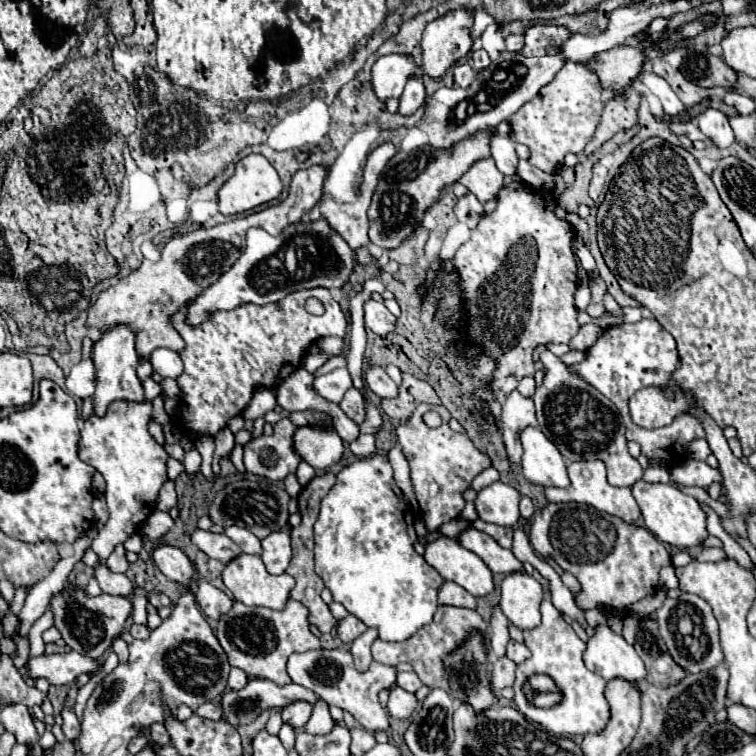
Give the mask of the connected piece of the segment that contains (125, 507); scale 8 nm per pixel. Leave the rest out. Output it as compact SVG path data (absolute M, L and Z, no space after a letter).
M118 401L110 403L102 419L98 419L98 415L94 413L88 419L82 419L78 457L100 471L106 479L104 495L108 501L110 519L92 541L92 551L100 559L108 559L108 555L118 545L122 545L134 531L142 527L146 517L156 509L158 491L168 479L166 461L170 455L166 453L164 445L156 443L156 439L148 431L148 425L154 421L152 411L152 401Z

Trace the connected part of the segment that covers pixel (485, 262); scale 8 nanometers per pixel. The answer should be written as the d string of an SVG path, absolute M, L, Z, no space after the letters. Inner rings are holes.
M520 185L518 189L502 189L498 193L498 205L492 213L488 213L486 217L480 219L478 227L472 231L470 241L466 241L454 255L454 267L460 273L462 279L462 289L464 289L464 297L466 297L466 311L470 315L470 327L468 327L468 337L470 341L486 347L486 353L492 355L496 359L496 371L494 371L494 379L506 377L510 373L514 373L518 379L522 379L524 375L532 375L534 373L534 363L532 363L532 351L536 345L548 345L548 343L570 343L570 339L578 333L580 325L576 321L576 305L574 305L574 291L576 291L576 255L572 251L572 239L574 239L574 231L572 225L564 219L558 219L554 213L554 193L548 193L542 187L532 187L532 185Z

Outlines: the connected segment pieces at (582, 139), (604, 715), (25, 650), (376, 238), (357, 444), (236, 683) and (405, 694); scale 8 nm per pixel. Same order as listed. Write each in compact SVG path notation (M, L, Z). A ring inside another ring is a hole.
M566 61L562 71L538 91L534 99L522 105L510 119L510 139L524 143L530 149L530 163L544 173L556 173L564 165L566 153L582 153L588 141L594 137L596 127L600 125L600 115L604 111L602 101L602 83L586 63Z
M550 599L542 601L540 613L542 613L542 623L534 629L524 631L524 643L532 651L532 657L526 659L524 663L520 663L516 669L514 701L516 701L518 709L526 715L526 719L540 723L552 735L572 737L572 735L586 735L586 733L602 731L610 719L608 701L604 699L606 681L600 675L594 675L592 671L586 669L586 665L582 661L582 651L586 649L586 643L582 639L578 639L574 629L564 621L562 613L552 605ZM536 673L546 673L554 679L556 687L562 693L562 701L558 705L554 705L550 709L540 709L536 705L528 705L522 685L526 683L526 679L530 675L536 675Z
M15 635L13 639L16 641L16 655L14 655L13 662L15 667L19 669L30 657L30 639L22 637L22 635Z
M484 131L474 137L468 137L462 143L458 143L450 153L438 151L428 145L414 149L412 153L398 151L386 163L378 179L378 187L372 195L372 205L368 209L370 243L382 249L398 247L406 239L406 233L410 233L414 225L420 221L424 211L440 197L440 191L444 185L458 181L470 169L474 161L490 157L490 149L488 149L490 135L492 131Z
M360 433L358 439L354 439L354 441L350 443L350 449L352 449L352 453L354 453L356 457L368 457L368 455L372 455L372 453L376 451L374 435L370 435L370 433Z
M232 667L230 669L230 677L228 677L228 687L230 689L242 689L246 683L248 683L248 675L242 669Z
M394 685L392 691L390 691L390 699L388 699L388 713L392 717L398 717L398 719L408 719L414 709L418 705L418 699L414 693L410 691L402 691L402 687Z

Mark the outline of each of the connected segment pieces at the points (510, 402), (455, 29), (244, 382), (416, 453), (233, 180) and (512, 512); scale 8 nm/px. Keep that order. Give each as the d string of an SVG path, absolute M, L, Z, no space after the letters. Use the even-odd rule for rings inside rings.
M514 389L504 405L502 405L502 427L504 427L504 445L510 463L520 463L522 447L520 447L520 431L524 427L536 427L536 415L534 415L534 403L532 397L524 397L518 389Z
M454 9L442 15L440 19L432 21L424 29L422 43L420 43L422 45L422 73L434 79L440 79L450 65L456 65L462 57L466 57L472 47L472 37L470 37L472 25L474 25L474 11L470 9Z
M324 287L294 291L278 303L262 307L248 303L232 311L216 311L198 327L186 325L186 309L182 309L172 315L172 325L186 341L186 349L180 353L184 373L178 377L178 385L184 395L180 399L178 427L194 435L216 435L226 427L230 417L242 413L256 387L276 387L298 369L306 349L314 341L330 335L344 337L346 333L346 317ZM310 297L322 301L322 315L308 313L306 301Z
M422 403L414 409L412 417L396 429L398 443L410 463L412 487L414 487L416 499L420 503L426 527L430 531L436 531L442 523L458 517L458 513L464 507L462 491L470 487L472 479L482 469L490 467L490 459L486 455L482 455L466 435L452 431L448 427L448 419L450 419L450 413L444 405ZM428 411L436 411L442 417L440 427L428 427L424 423L424 413L428 413Z
M248 155L236 163L234 175L218 191L220 213L244 213L276 199L280 193L282 181L272 163L262 155Z
M496 481L484 487L482 491L478 491L478 497L474 499L476 513L486 523L514 527L520 519L520 513L518 513L520 497L522 495L516 489L512 489L510 485Z

